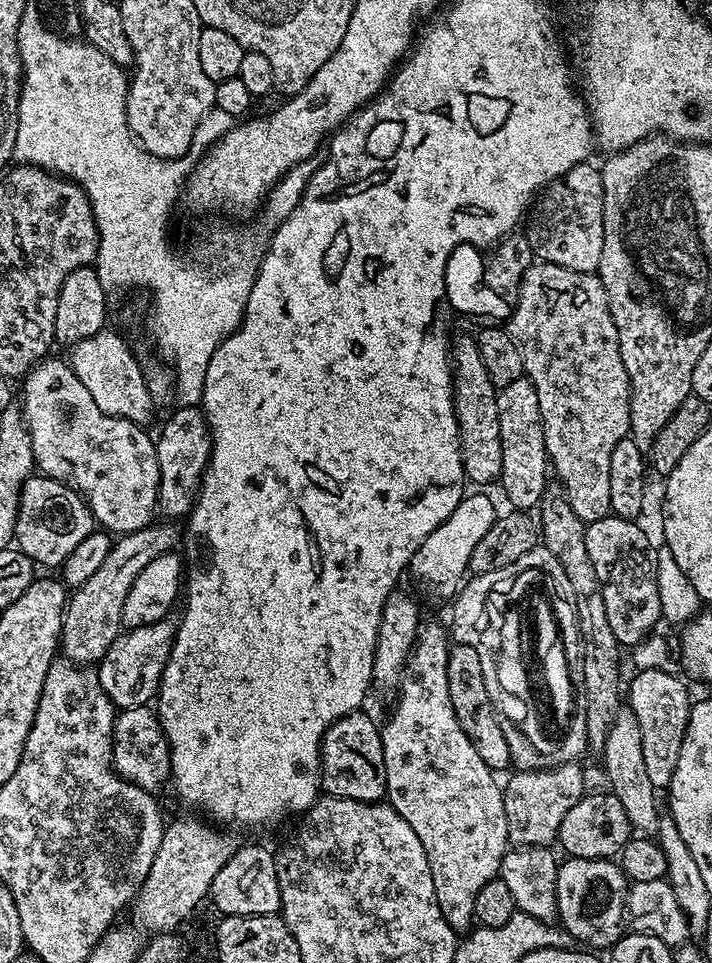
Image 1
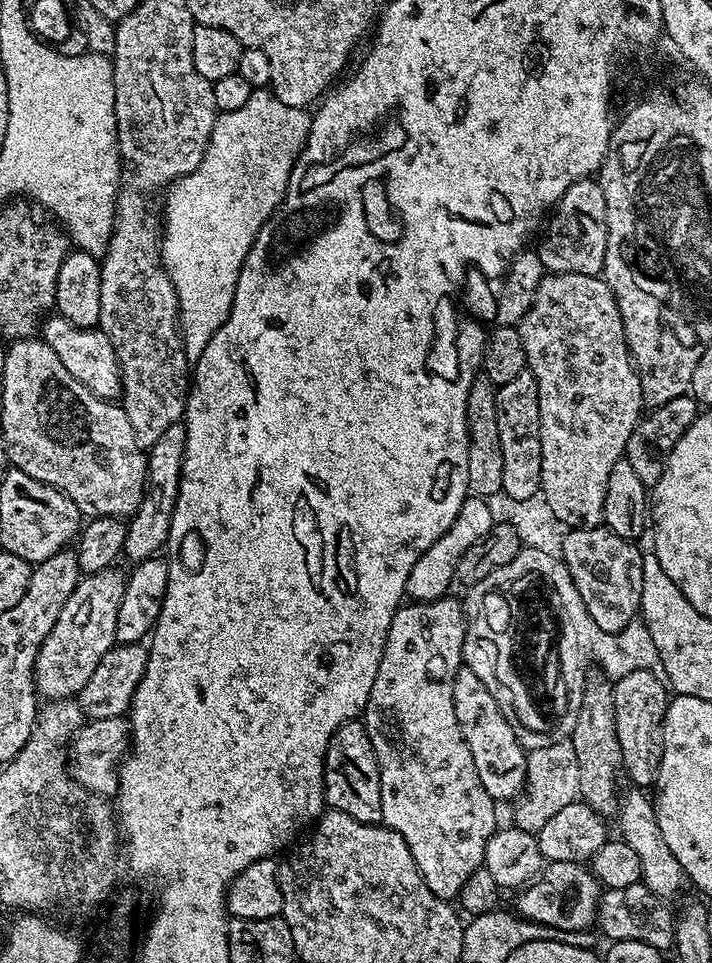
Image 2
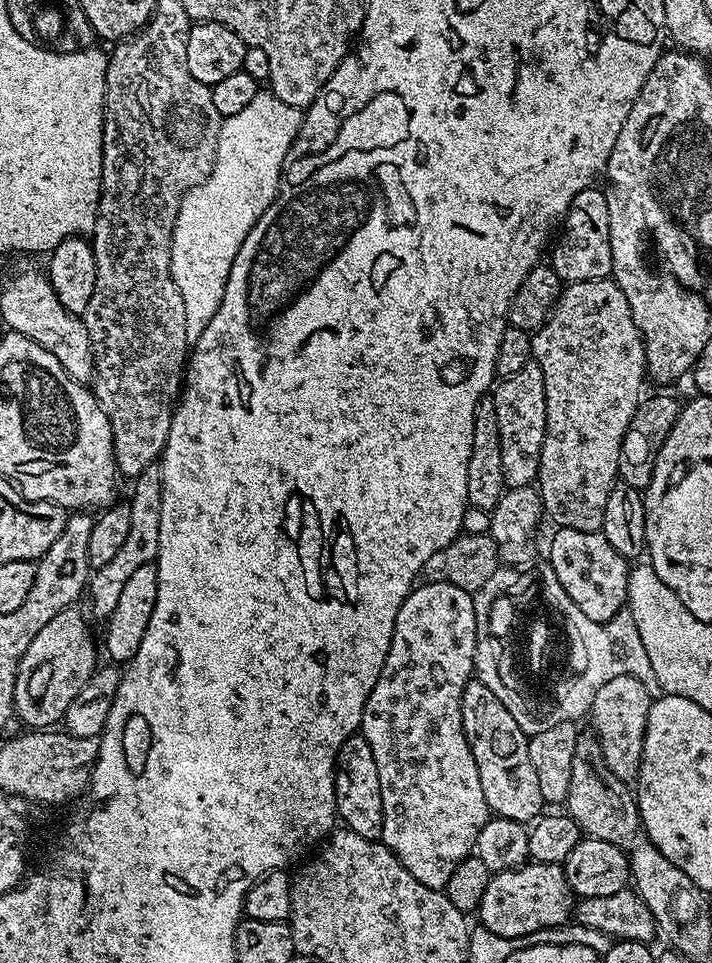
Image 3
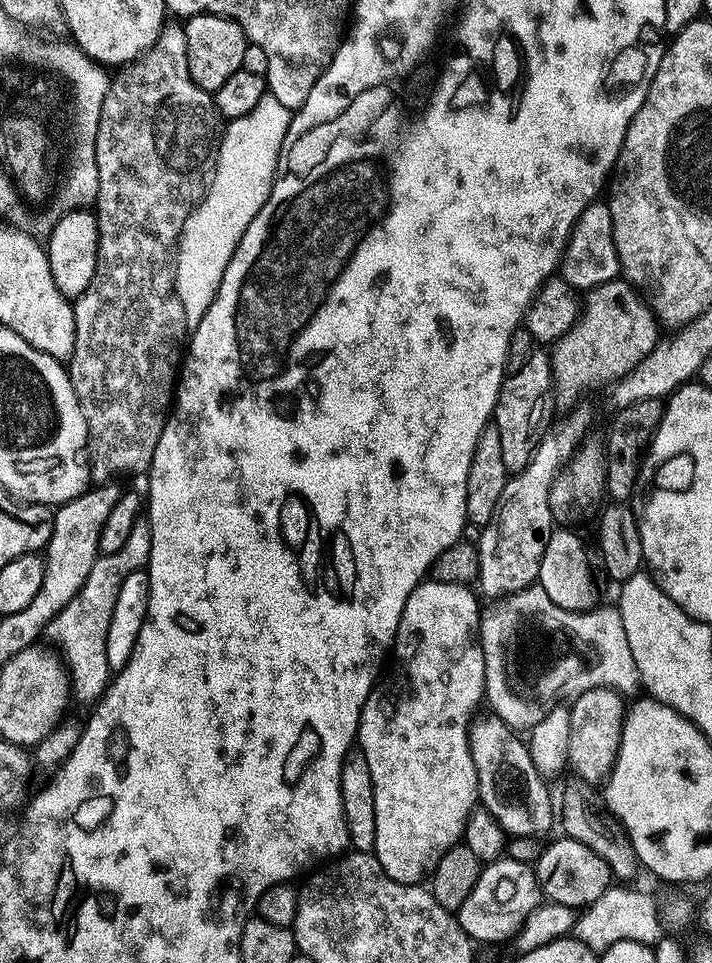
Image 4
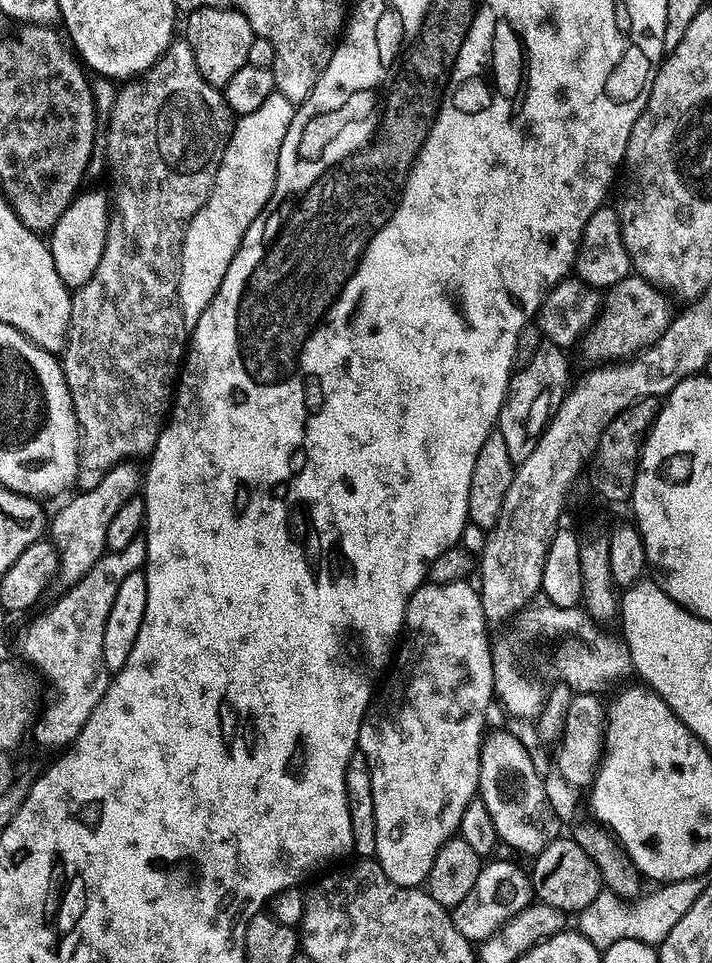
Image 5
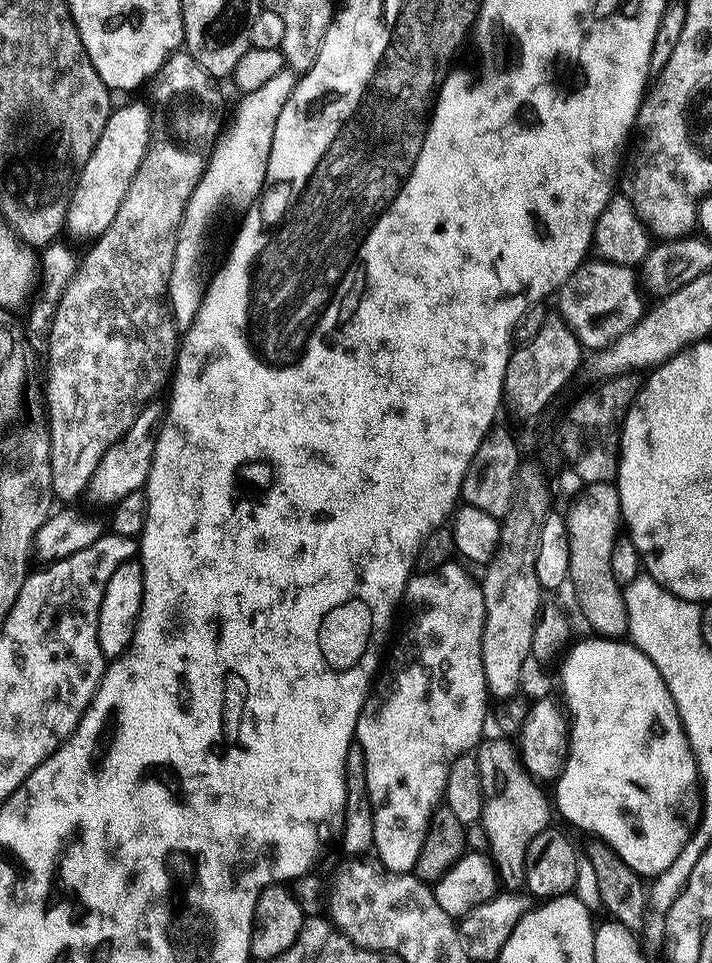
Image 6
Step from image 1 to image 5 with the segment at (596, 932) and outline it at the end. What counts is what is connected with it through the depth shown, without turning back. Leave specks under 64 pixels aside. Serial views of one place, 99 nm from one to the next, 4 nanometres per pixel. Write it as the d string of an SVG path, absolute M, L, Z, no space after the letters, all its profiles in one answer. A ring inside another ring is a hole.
M498 860L481 867L474 890L451 911L451 918L462 936L473 942L483 942L528 907L533 896L529 873L510 862Z

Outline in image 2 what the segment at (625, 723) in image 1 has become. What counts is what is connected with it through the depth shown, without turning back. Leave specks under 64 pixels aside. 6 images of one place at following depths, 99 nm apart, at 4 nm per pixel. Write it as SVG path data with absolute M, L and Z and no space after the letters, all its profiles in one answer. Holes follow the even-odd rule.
M628 786L625 792L623 789L619 802L619 835L628 843L630 850L634 850L634 854L638 854L641 881L656 895L657 899L663 902L670 901L671 896L676 896L683 890L684 884L686 885L686 877L678 858L674 858L670 846L666 846L666 838L662 838L653 797L643 788Z

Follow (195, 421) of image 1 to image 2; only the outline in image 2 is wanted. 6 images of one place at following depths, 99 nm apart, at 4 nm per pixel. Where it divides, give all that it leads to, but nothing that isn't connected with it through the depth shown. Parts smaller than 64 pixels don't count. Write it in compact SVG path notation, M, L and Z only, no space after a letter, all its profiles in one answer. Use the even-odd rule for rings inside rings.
M183 423L174 426L166 426L159 429L156 441L152 449L147 449L148 458L148 482L144 489L144 497L138 506L138 510L130 517L126 524L126 542L124 543L124 556L132 559L132 562L151 560L156 552L165 547L168 542L168 531L174 514L174 506L178 498L178 486L180 485L180 467L184 461L186 450L186 430Z

